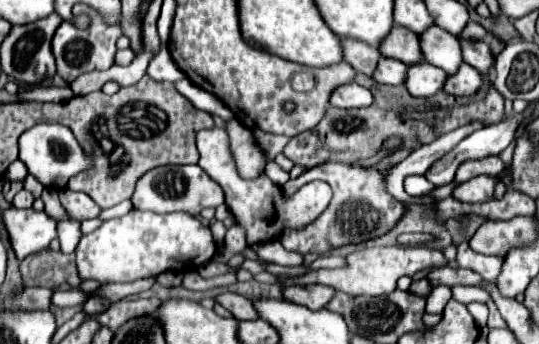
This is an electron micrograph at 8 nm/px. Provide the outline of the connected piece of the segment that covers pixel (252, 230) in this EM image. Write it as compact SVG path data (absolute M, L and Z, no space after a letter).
M220 127L202 129L196 137L196 143L198 143L198 151L200 151L198 165L210 175L210 179L214 179L224 189L226 205L228 205L230 213L236 217L238 225L242 225L246 229L248 245L274 241L274 239L280 237L284 227L304 227L304 225L308 225L330 203L330 197L332 197L330 185L326 185L322 181L312 181L312 183L304 185L300 191L296 191L292 197L286 197L282 193L282 189L276 187L268 177L260 177L258 181L242 179L236 171L234 159L230 157L226 131L220 129Z

